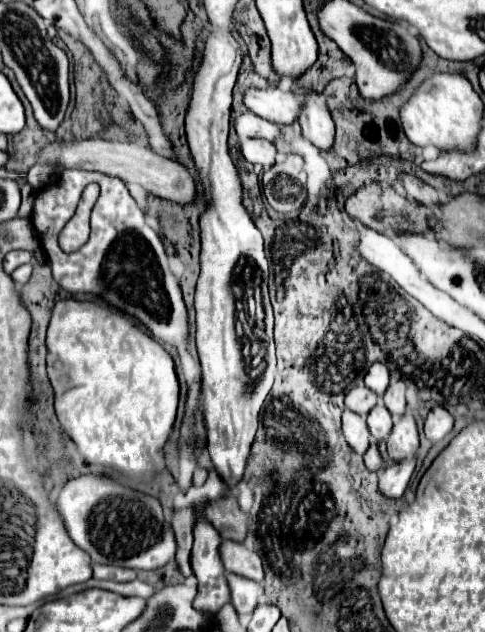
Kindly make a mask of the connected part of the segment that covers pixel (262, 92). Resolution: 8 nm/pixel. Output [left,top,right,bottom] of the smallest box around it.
[243,87,301,125]

